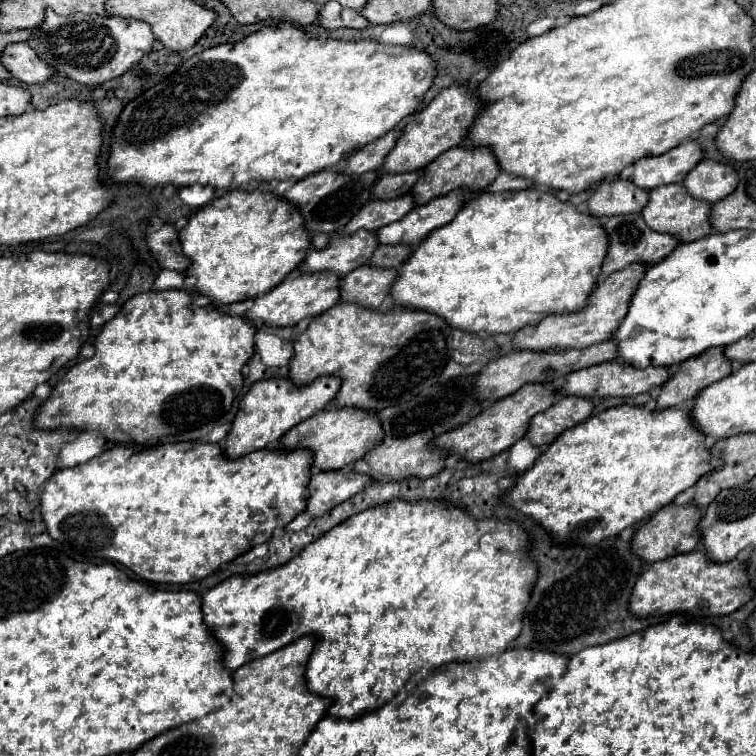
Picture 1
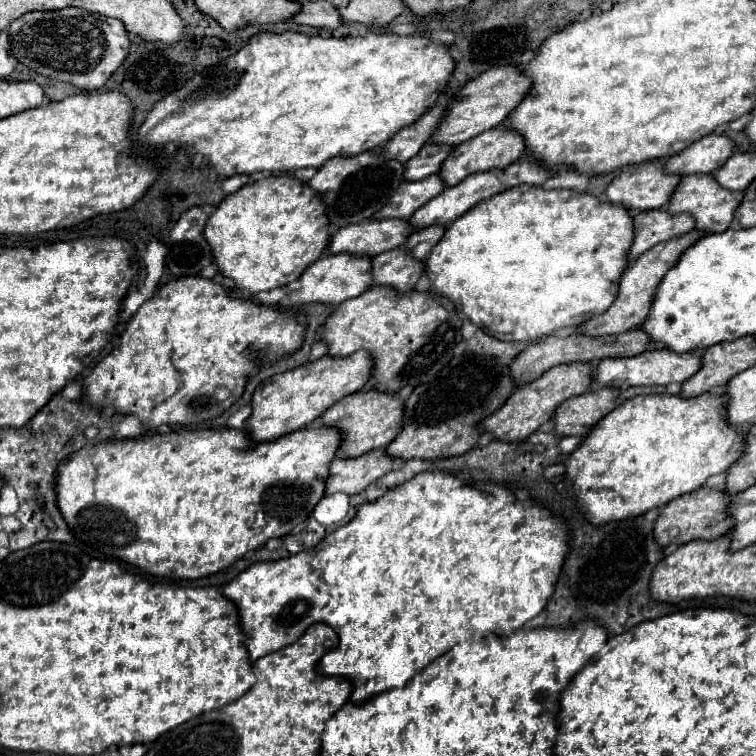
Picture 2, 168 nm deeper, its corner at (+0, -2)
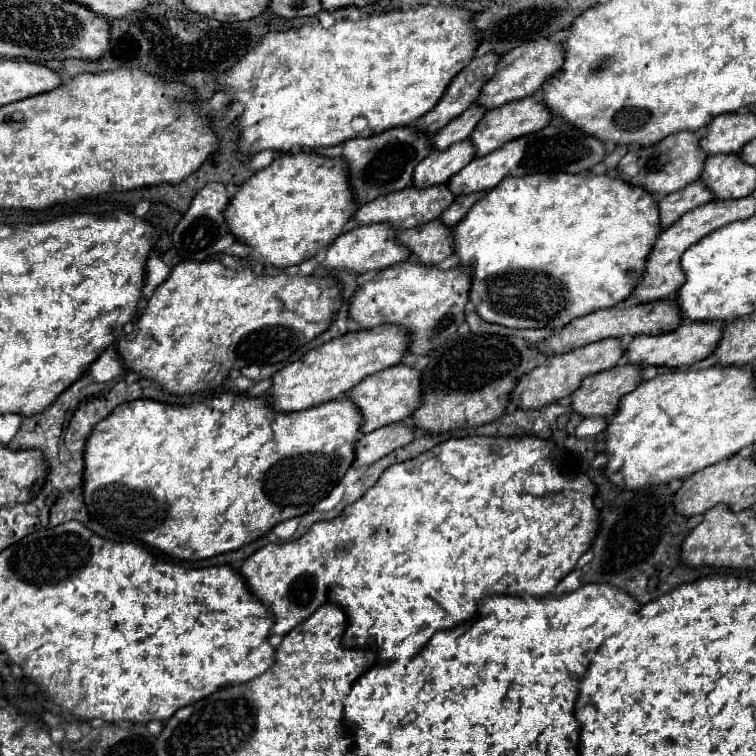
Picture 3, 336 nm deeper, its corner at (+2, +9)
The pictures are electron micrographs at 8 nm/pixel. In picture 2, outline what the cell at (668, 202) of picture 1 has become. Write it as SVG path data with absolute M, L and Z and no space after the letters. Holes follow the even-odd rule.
M711 174L685 176L681 180L679 188L675 190L671 202L667 204L667 212L671 212L671 214L689 212L691 216L695 216L695 222L697 222L695 228L697 230L723 232L723 230L727 230L731 226L733 216L735 216L735 208L739 206L739 200L743 200L743 192L731 192L731 190L719 186Z

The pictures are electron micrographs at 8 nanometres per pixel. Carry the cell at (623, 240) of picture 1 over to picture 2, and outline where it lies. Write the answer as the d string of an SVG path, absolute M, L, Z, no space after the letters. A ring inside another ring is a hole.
M663 208L639 212L635 216L635 240L629 252L629 262L637 260L643 252L659 242L683 236L695 228L693 216L667 216Z

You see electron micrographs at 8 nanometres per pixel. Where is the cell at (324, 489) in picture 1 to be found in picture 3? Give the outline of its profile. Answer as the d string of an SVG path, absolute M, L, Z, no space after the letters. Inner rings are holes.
M409 421L387 425L387 427L373 431L373 433L361 435L361 439L355 445L353 467L375 463L381 457L393 453L395 449L411 443L413 437L415 437L415 427Z

